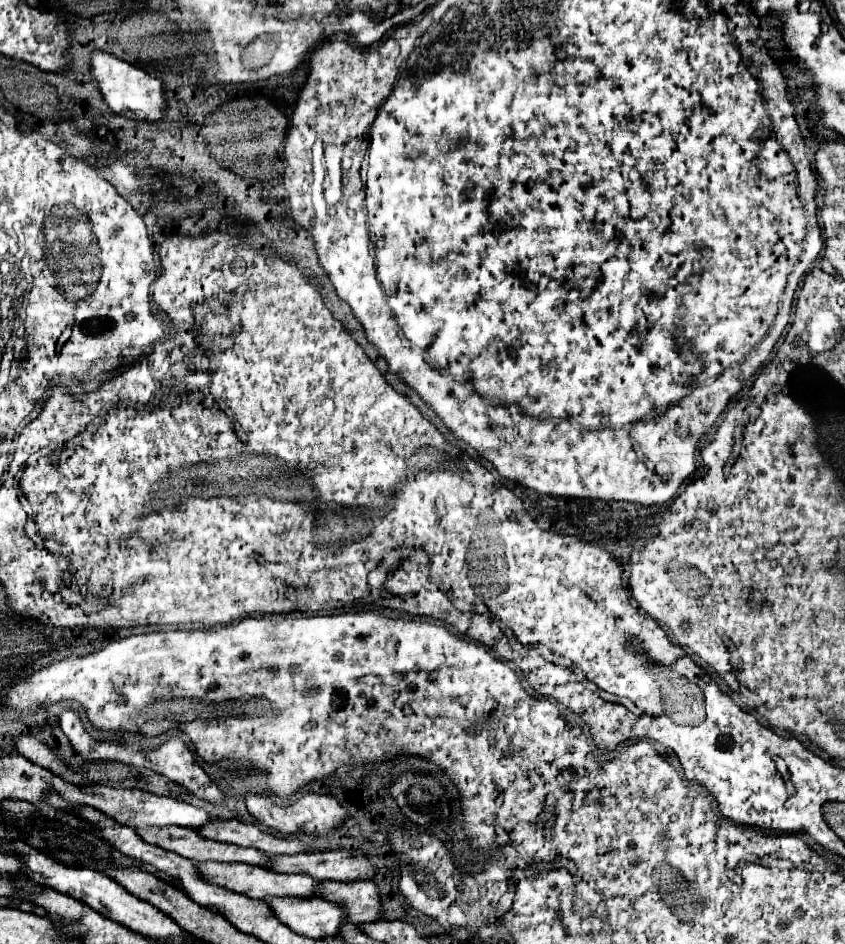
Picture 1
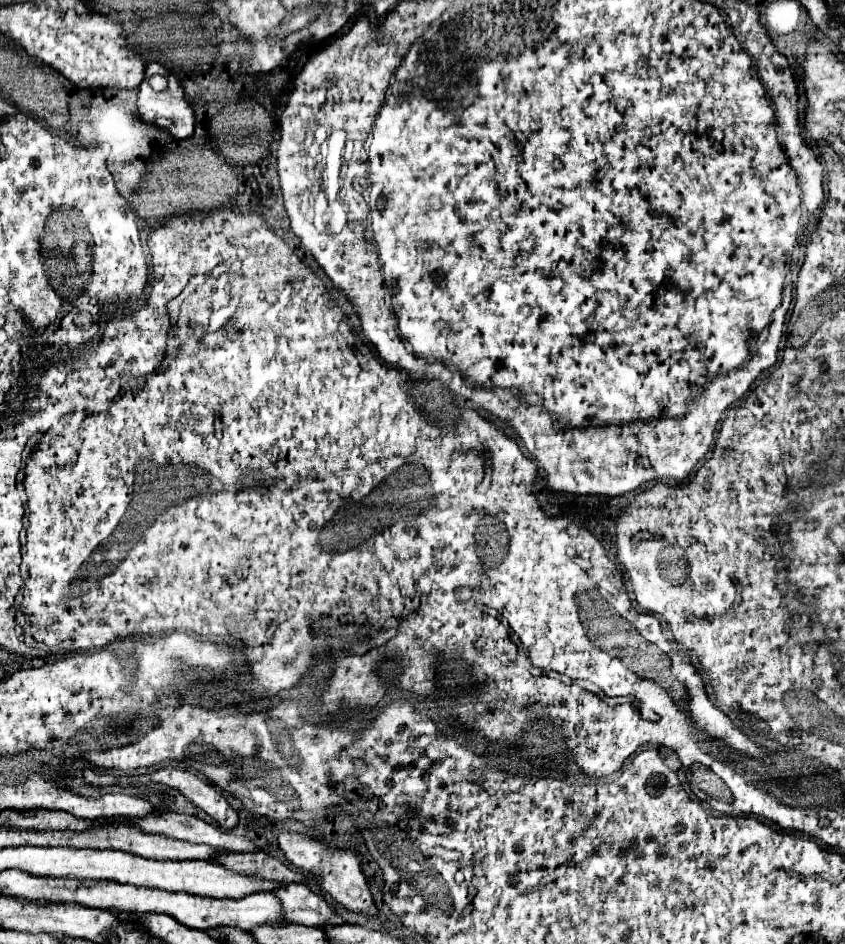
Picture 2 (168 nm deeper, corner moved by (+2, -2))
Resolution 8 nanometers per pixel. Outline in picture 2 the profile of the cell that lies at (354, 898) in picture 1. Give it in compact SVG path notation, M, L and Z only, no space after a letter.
M284 884L274 890L282 904L286 922L320 926L320 924L342 924L344 920L306 884Z

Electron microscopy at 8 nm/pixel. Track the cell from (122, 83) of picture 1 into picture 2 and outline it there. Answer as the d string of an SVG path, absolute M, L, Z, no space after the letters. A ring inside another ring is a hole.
M158 62L148 64L146 76L144 76L142 84L138 86L138 112L140 112L140 118L142 118L142 120L146 120L148 124L154 124L154 126L158 126L158 128L168 130L168 132L170 132L172 136L176 136L176 138L190 138L190 136L194 134L194 122L196 122L194 110L192 110L190 102L186 100L186 94L184 94L184 88L182 88L180 80L178 80L176 74L172 74L168 68L164 68L164 66L158 64ZM154 74L162 74L162 76L168 78L168 90L158 92L158 90L154 90L154 88L150 86L150 78L152 78Z

